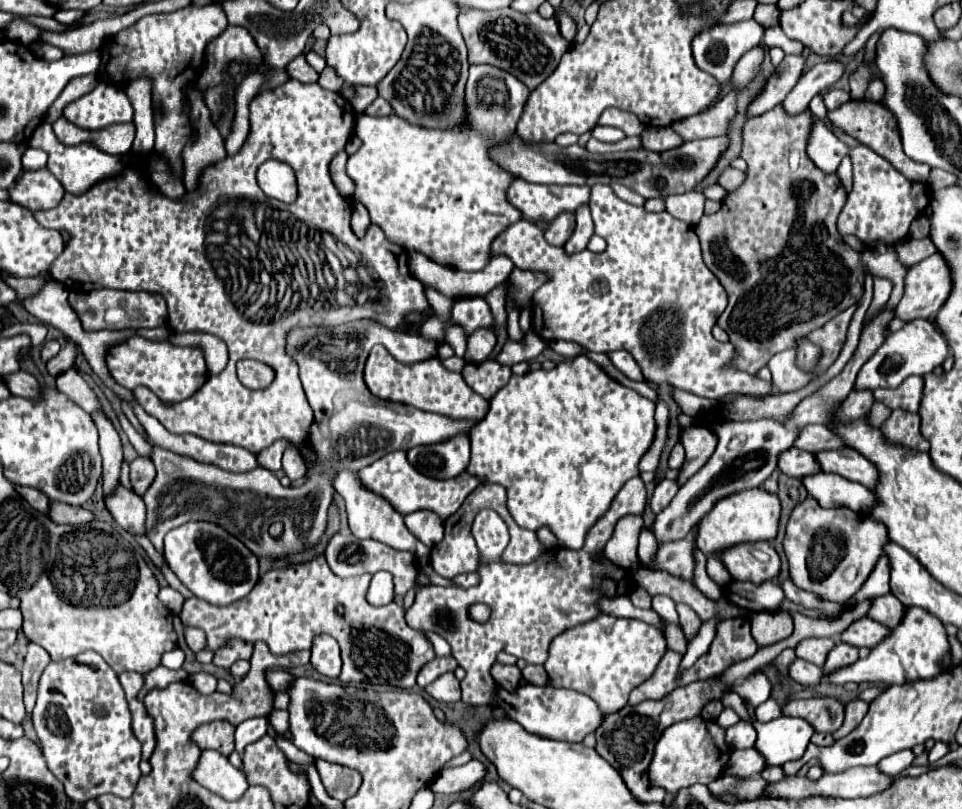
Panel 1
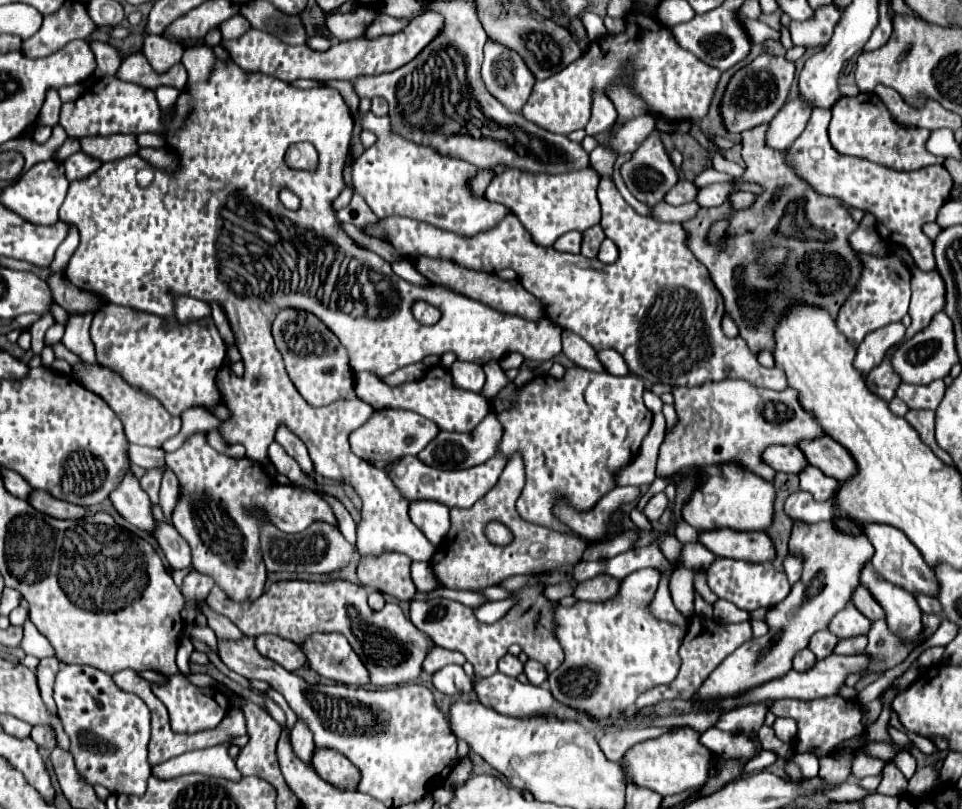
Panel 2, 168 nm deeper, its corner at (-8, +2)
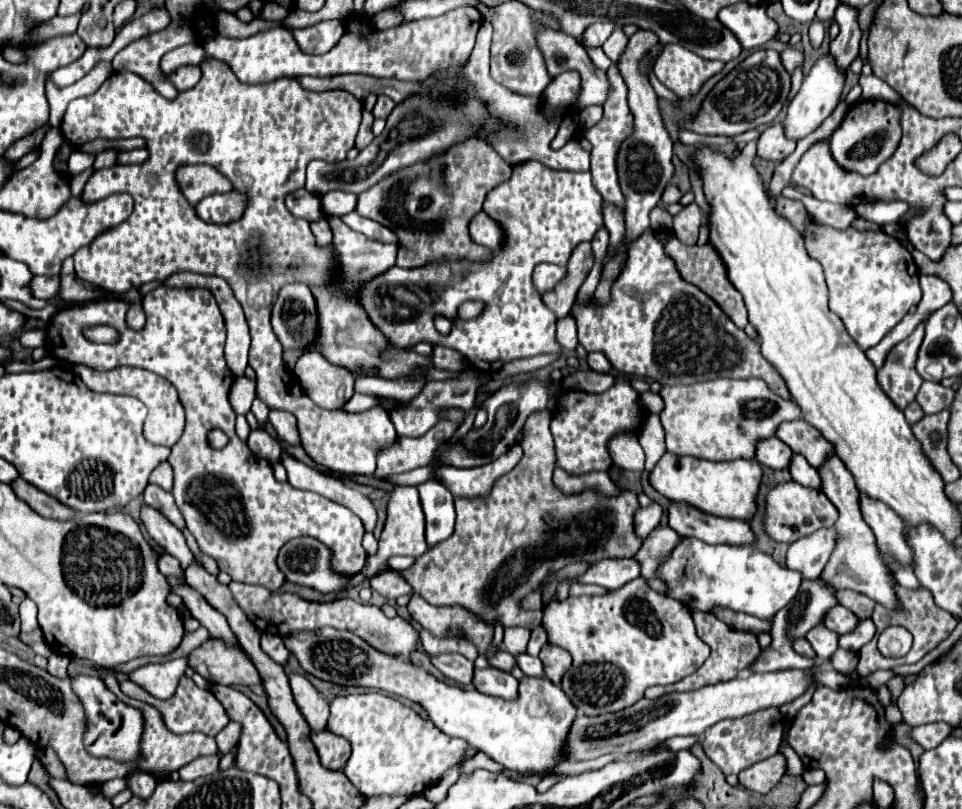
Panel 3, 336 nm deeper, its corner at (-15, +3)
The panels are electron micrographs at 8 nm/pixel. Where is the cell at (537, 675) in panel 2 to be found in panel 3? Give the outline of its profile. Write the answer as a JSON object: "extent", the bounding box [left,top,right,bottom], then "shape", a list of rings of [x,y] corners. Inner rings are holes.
{"extent":[516,654,544,676],"shape":[[[520,654],[516,656],[516,664],[520,666],[520,670],[526,674],[526,676],[544,676],[544,668],[542,668],[542,662],[540,658],[536,656],[530,656],[530,654]]]}

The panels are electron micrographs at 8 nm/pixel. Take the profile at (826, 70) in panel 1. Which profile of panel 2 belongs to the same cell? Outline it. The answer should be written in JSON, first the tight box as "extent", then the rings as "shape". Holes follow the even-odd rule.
{"extent":[767,97,811,149],"shape":[[[793,97],[789,99],[781,111],[777,113],[777,117],[769,123],[769,131],[767,131],[767,143],[773,149],[787,149],[789,145],[793,145],[793,141],[803,133],[809,117],[811,117],[809,105],[805,105],[805,101],[801,101],[801,97]]]}

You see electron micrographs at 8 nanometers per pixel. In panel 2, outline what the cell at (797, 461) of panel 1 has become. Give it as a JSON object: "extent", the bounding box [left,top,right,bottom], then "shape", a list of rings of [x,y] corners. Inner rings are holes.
{"extent":[763,447,807,473],"shape":[[[767,447],[763,451],[763,461],[771,465],[775,471],[783,473],[801,473],[801,469],[807,467],[805,455],[801,453],[799,447]]]}

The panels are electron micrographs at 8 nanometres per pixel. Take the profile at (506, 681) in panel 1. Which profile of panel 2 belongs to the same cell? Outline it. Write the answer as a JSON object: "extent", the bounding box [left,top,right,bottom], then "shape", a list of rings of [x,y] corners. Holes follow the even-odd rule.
{"extent":[499,653,523,677],"shape":[[[507,653],[507,655],[501,657],[501,661],[499,661],[499,671],[505,673],[505,675],[509,675],[509,677],[517,677],[517,675],[523,673],[523,663],[521,663],[517,657],[513,657],[513,655]]]}

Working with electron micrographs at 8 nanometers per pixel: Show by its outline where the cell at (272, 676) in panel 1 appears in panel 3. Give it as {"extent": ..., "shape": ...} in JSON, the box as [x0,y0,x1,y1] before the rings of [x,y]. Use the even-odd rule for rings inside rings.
{"extent":[158,552,184,576],"shape":[[[160,552],[160,556],[158,556],[158,568],[160,568],[160,572],[164,576],[184,576],[180,566],[178,566],[178,562],[176,562],[176,558],[168,556],[166,552]]]}

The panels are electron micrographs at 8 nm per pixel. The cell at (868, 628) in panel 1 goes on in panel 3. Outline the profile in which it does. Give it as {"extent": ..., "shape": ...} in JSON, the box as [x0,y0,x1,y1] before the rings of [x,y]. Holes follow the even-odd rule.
{"extent":[824,606,858,634],"shape":[[[834,606],[832,610],[828,610],[828,614],[824,616],[824,626],[828,630],[834,630],[838,634],[846,634],[846,632],[852,632],[852,628],[856,628],[858,624],[858,618],[848,610],[848,608],[842,608],[842,606]]]}

